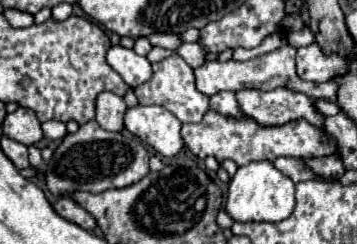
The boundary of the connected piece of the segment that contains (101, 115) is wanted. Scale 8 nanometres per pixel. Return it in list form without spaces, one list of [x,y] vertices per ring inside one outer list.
[[[100,92],[96,96],[96,122],[110,132],[118,132],[124,128],[124,112],[126,102],[122,96],[116,96],[112,92]]]

